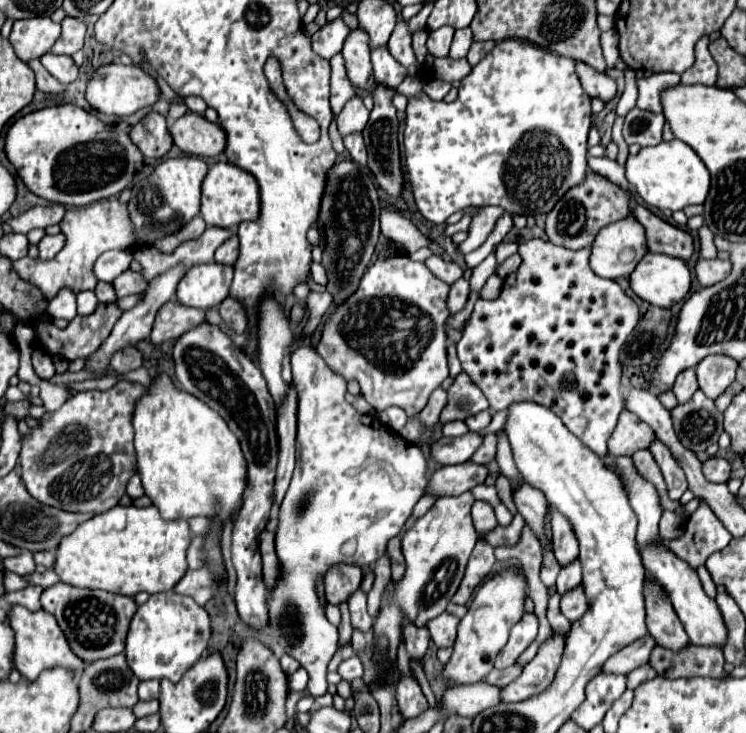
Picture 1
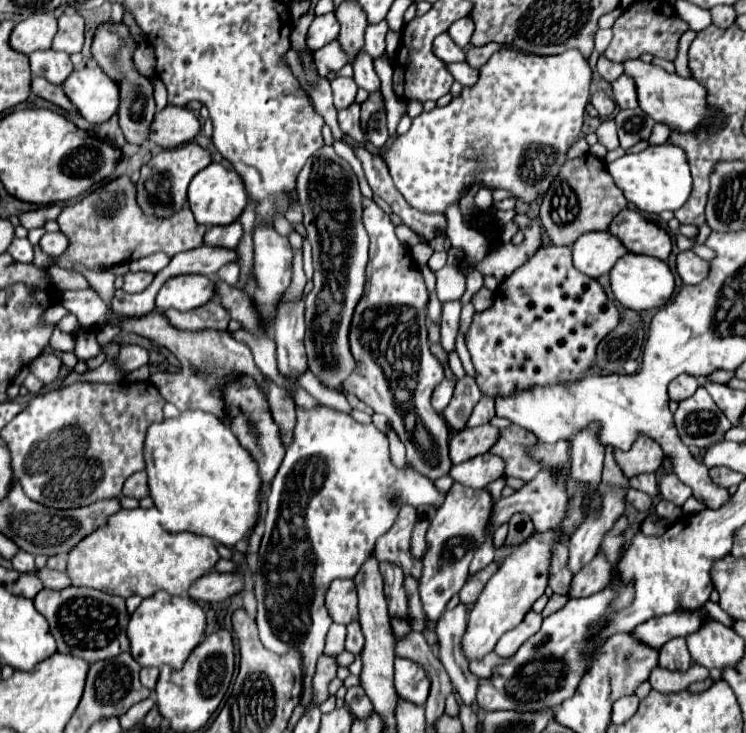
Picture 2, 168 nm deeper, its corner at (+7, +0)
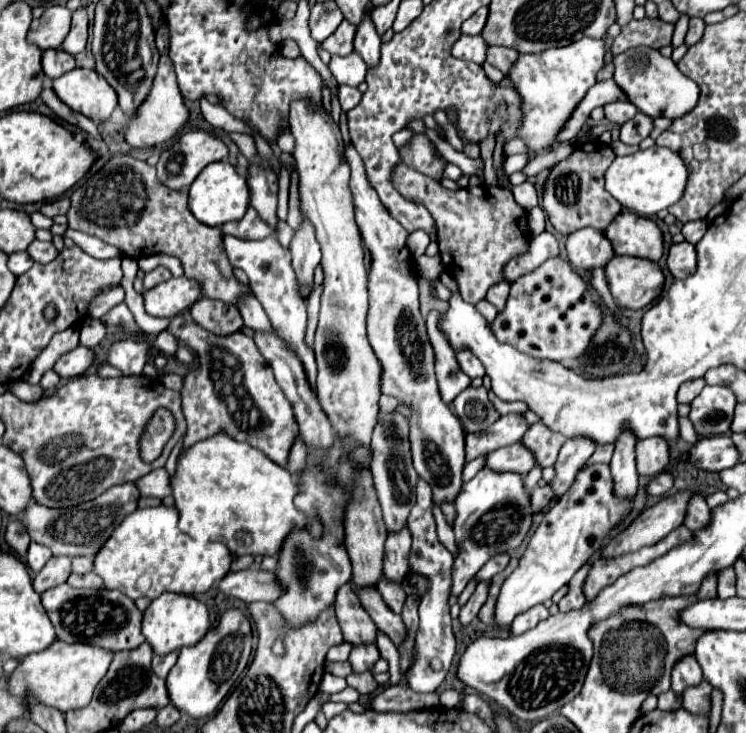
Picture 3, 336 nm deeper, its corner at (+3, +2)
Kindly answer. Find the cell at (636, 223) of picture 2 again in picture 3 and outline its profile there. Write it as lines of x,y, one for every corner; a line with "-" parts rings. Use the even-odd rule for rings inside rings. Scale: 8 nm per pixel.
623,211
605,231
615,255
633,255
659,261
663,255
663,233
655,221

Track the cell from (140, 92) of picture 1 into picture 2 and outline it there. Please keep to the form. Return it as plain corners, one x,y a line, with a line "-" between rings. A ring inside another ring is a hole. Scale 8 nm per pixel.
89,61
81,71
73,71
63,81
63,91
89,123
105,123
117,113
119,87
103,75
95,61

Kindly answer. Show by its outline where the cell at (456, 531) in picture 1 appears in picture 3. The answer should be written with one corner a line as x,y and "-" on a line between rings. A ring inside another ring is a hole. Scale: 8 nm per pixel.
481,469
471,481
463,483
455,497
455,561
451,569
451,595
457,597
467,581
497,553
513,551
521,545
523,537
531,527
531,507
529,493
523,489
523,479
517,473
491,473
491,469

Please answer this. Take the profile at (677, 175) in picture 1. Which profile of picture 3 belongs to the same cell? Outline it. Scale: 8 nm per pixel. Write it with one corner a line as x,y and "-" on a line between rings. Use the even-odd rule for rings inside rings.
653,145
645,151
639,149
633,155
617,157
605,173
605,187
629,211
637,215
655,215
661,209
675,205
683,197
687,175
687,165
679,153
667,147

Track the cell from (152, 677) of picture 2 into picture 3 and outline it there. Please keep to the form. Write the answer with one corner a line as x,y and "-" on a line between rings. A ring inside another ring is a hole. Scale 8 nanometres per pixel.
171,653
171,655
167,655
167,657
153,655
153,673
155,673
157,677
165,679
167,673
169,673
169,669
175,665
175,661
177,661
177,653

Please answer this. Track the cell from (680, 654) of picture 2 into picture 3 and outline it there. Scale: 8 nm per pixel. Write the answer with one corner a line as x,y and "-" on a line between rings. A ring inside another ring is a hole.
685,655
673,667
671,689
675,693
683,693
683,689
687,685
697,685
701,679
703,679
703,675
701,675
701,667
699,667
697,659
693,655

